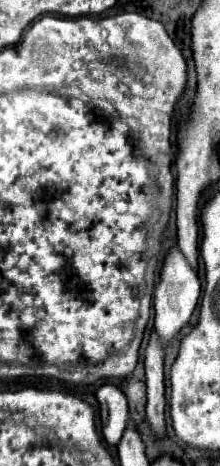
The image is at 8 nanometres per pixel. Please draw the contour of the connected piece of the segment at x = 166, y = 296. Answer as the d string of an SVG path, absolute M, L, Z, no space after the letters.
M179 246L169 248L169 252L163 258L163 268L161 268L161 276L159 276L159 284L155 286L155 294L153 294L153 306L155 306L155 330L161 336L161 342L167 346L177 332L189 322L197 300L201 294L201 280L197 270L187 262L187 258L183 256L183 252L179 250Z

